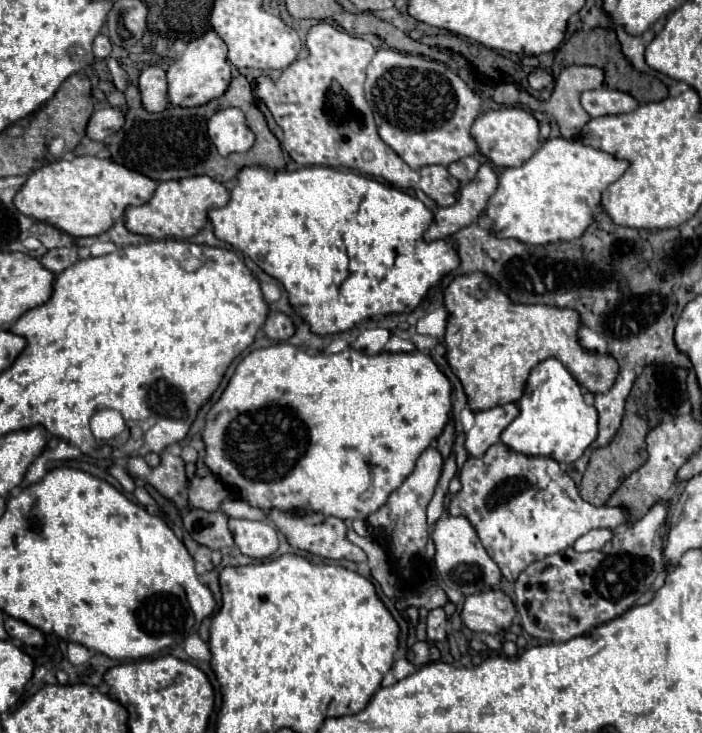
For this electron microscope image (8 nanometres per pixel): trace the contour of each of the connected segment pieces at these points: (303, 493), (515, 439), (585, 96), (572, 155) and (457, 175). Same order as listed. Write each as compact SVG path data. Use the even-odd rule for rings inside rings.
M339 335L318 336L324 337L324 345L320 351L323 354L334 355L308 355L304 349L294 347L290 343L278 343L270 345L266 349L254 349L250 351L236 367L232 379L228 381L224 393L214 403L218 413L212 423L208 423L202 431L202 441L206 445L204 463L210 467L210 471L224 481L228 487L232 485L236 493L242 495L242 501L258 507L258 509L278 509L278 511L292 511L292 513L322 513L326 517L338 517L342 521L346 519L358 519L368 517L370 513L378 511L388 495L402 485L402 481L412 473L416 459L420 453L442 433L442 429L448 423L448 411L452 407L450 403L450 383L446 375L436 367L430 355L426 353L380 353L380 355L364 355L362 351L347 349L349 346Z
M558 359L538 363L518 401L518 417L502 431L500 441L514 453L550 457L558 463L574 463L598 435L598 413L584 403L580 385Z
M614 89L586 91L586 93L582 93L580 103L590 117L630 113L638 107L634 97L630 97L628 93L622 93L622 91L614 91Z
M548 139L522 167L504 169L496 193L488 199L486 217L492 219L494 235L502 239L512 237L528 245L578 239L592 223L602 191L620 179L626 167L626 161L586 147L578 139Z
M470 155L470 157L464 157L464 159L456 161L456 163L450 163L448 165L448 173L454 179L458 179L460 183L470 183L476 177L478 167L480 167L480 161Z

